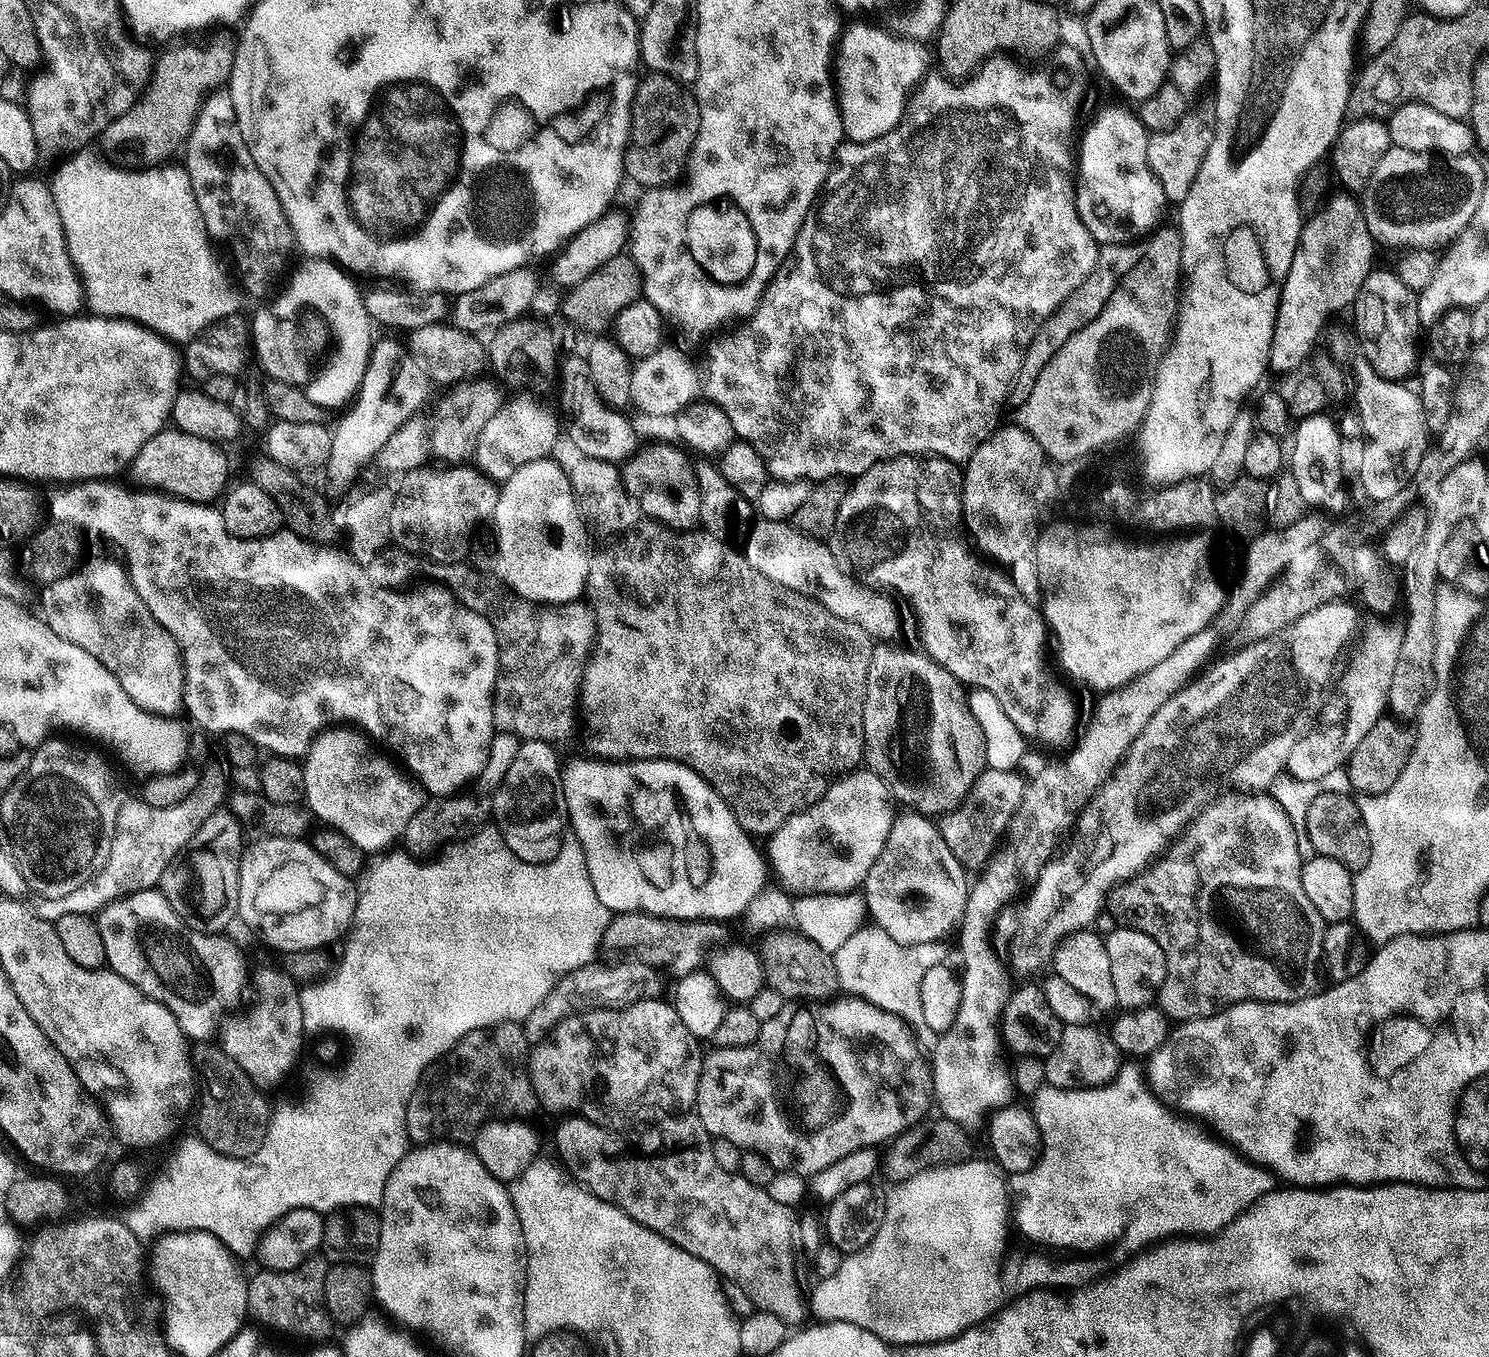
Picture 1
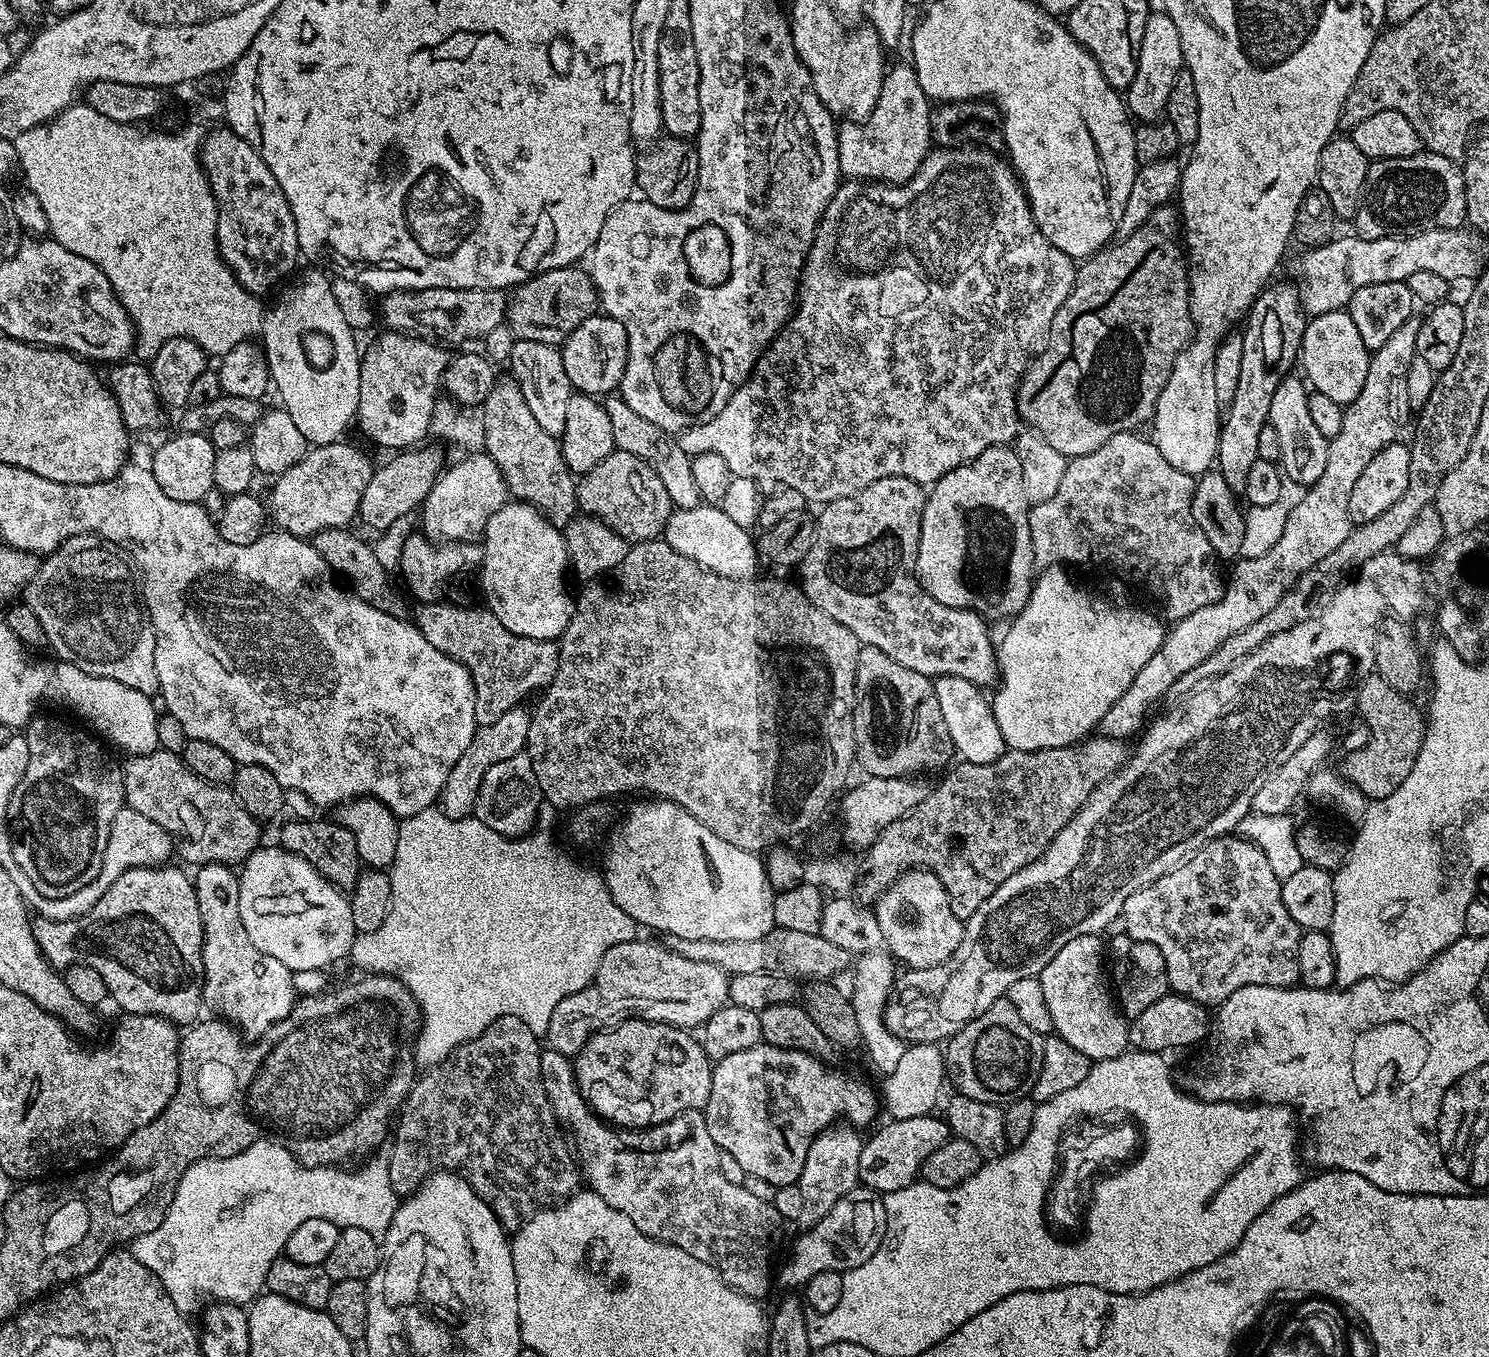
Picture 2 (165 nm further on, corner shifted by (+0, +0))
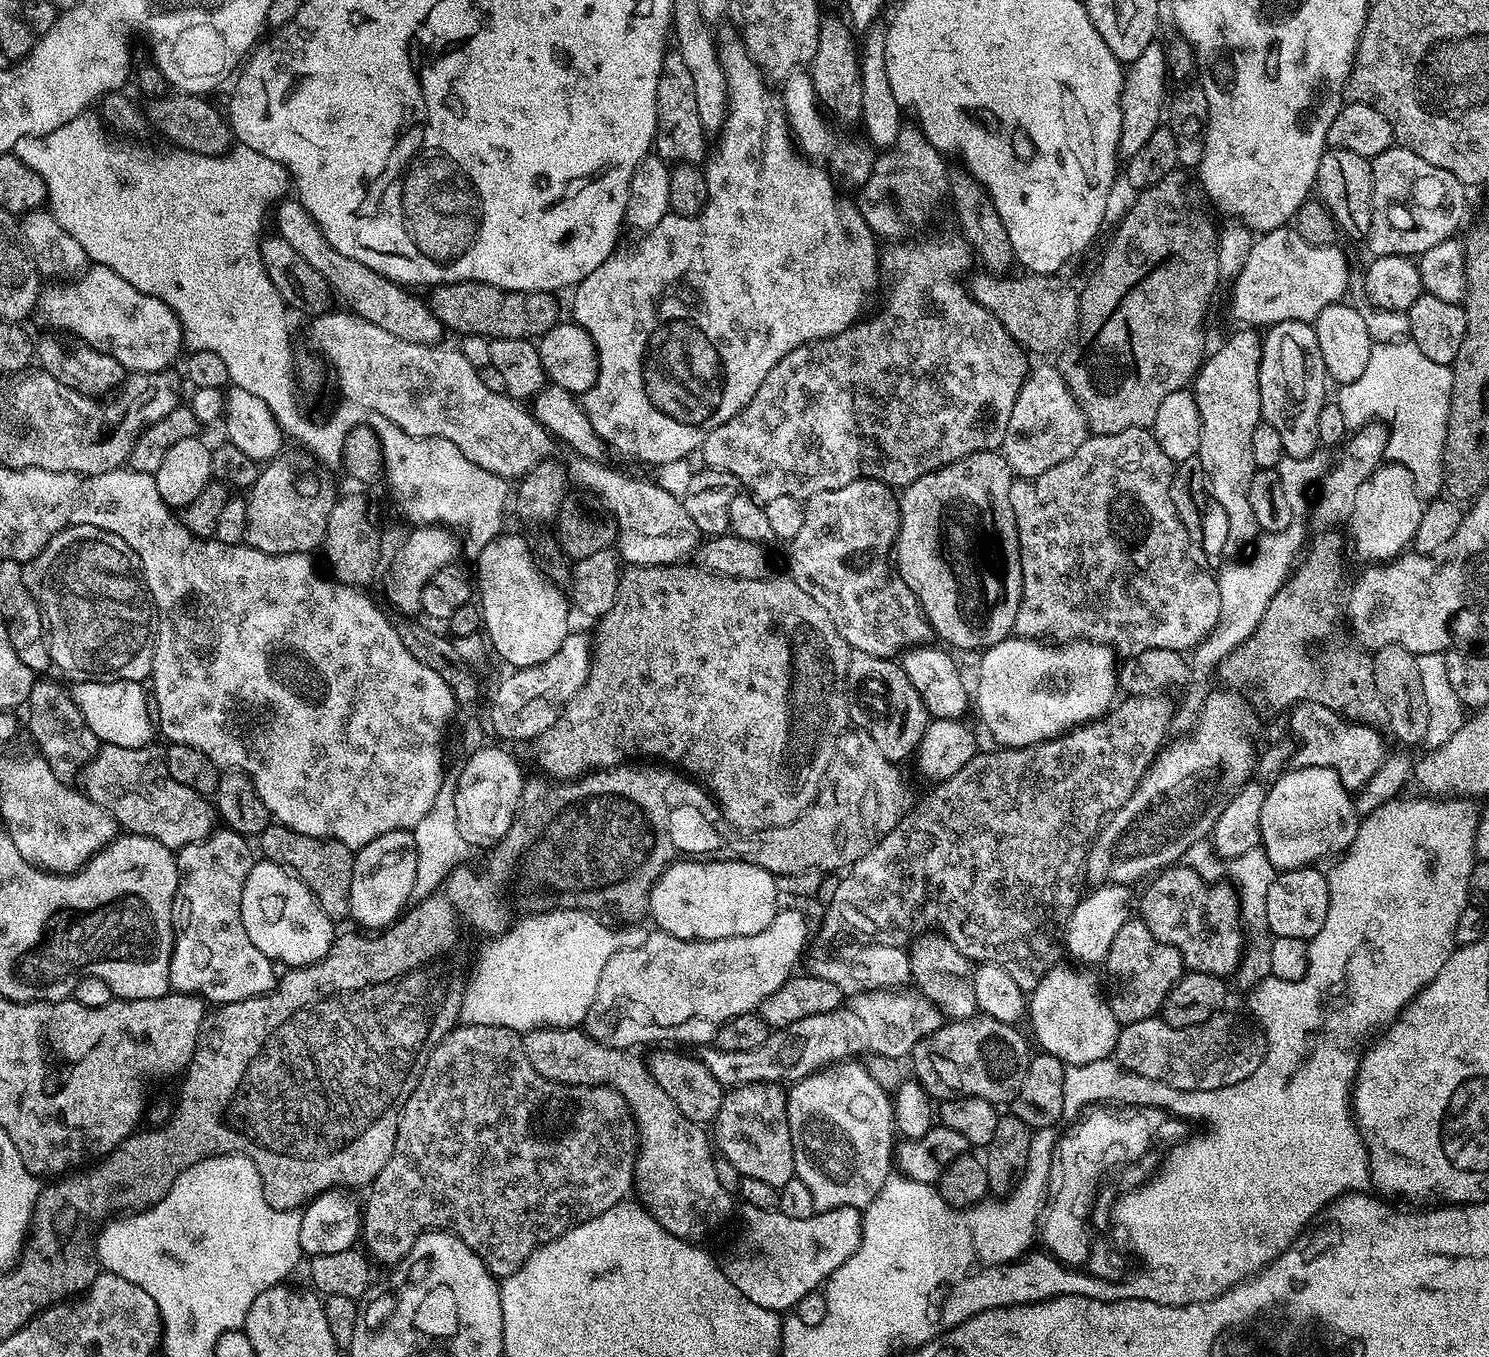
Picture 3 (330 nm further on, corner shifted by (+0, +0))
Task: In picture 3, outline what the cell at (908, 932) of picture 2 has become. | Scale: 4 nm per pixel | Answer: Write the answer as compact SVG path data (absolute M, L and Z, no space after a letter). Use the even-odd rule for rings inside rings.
M929 930L910 944L911 983L942 1009L949 1021L969 1020L977 1015L976 995L972 985L973 965L943 934Z

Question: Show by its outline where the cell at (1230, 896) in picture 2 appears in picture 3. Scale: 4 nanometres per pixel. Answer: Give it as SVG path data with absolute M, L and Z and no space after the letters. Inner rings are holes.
M1170 866L1151 881L1148 893L1140 900L1139 919L1150 926L1156 938L1182 954L1185 969L1231 977L1242 963L1242 917L1237 897L1220 884L1207 884L1194 869L1180 867L1184 866Z

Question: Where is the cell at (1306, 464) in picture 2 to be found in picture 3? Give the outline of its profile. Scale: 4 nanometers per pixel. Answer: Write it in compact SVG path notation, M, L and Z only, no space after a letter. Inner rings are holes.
M1287 320L1273 324L1262 336L1262 362L1258 370L1260 386L1260 415L1263 423L1274 426L1282 438L1285 457L1293 461L1307 460L1315 448L1321 447L1318 436L1318 414L1326 401L1324 395L1326 373L1323 364L1322 350L1318 346L1318 334L1315 327L1306 320Z

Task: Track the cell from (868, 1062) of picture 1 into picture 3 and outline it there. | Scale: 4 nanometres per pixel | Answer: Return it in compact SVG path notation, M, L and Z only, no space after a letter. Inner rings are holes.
M738 1084L724 1094L722 1110L714 1121L714 1144L719 1155L730 1161L741 1176L762 1178L780 1188L794 1178L792 1128L788 1125L786 1092L780 1084Z

